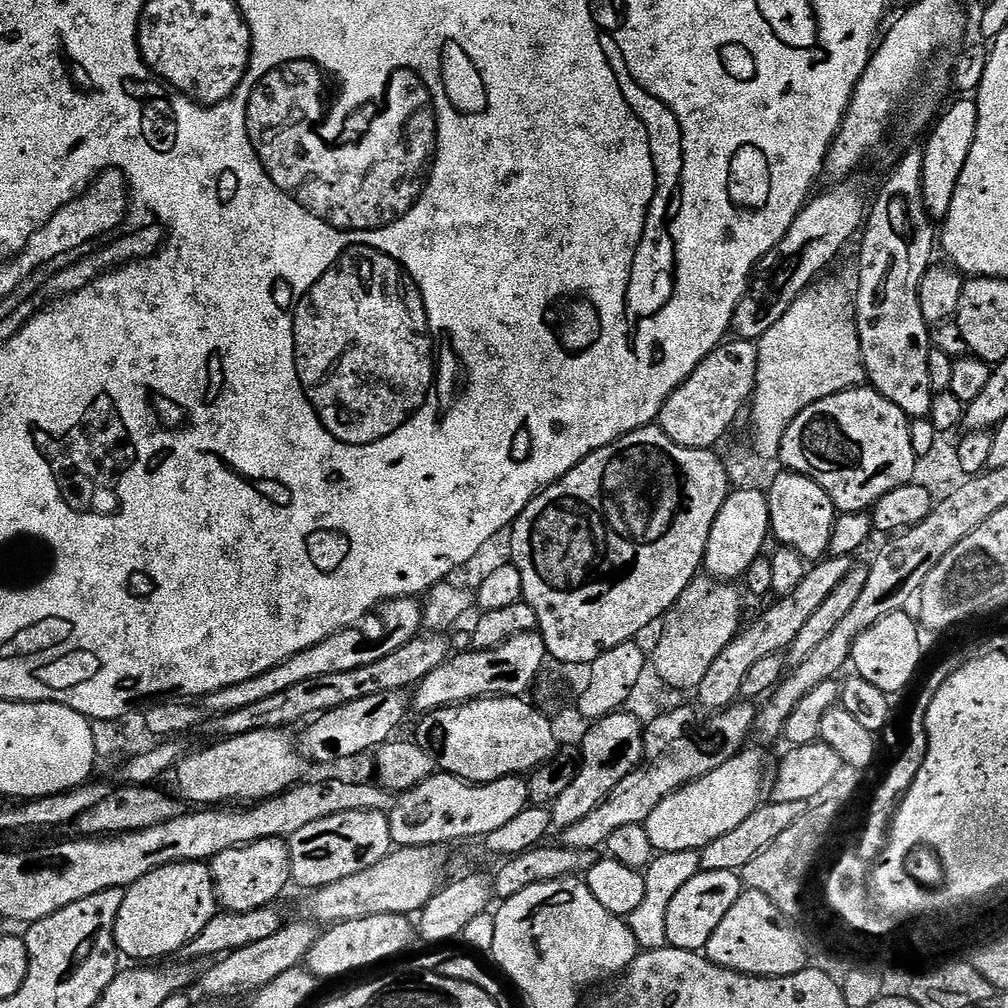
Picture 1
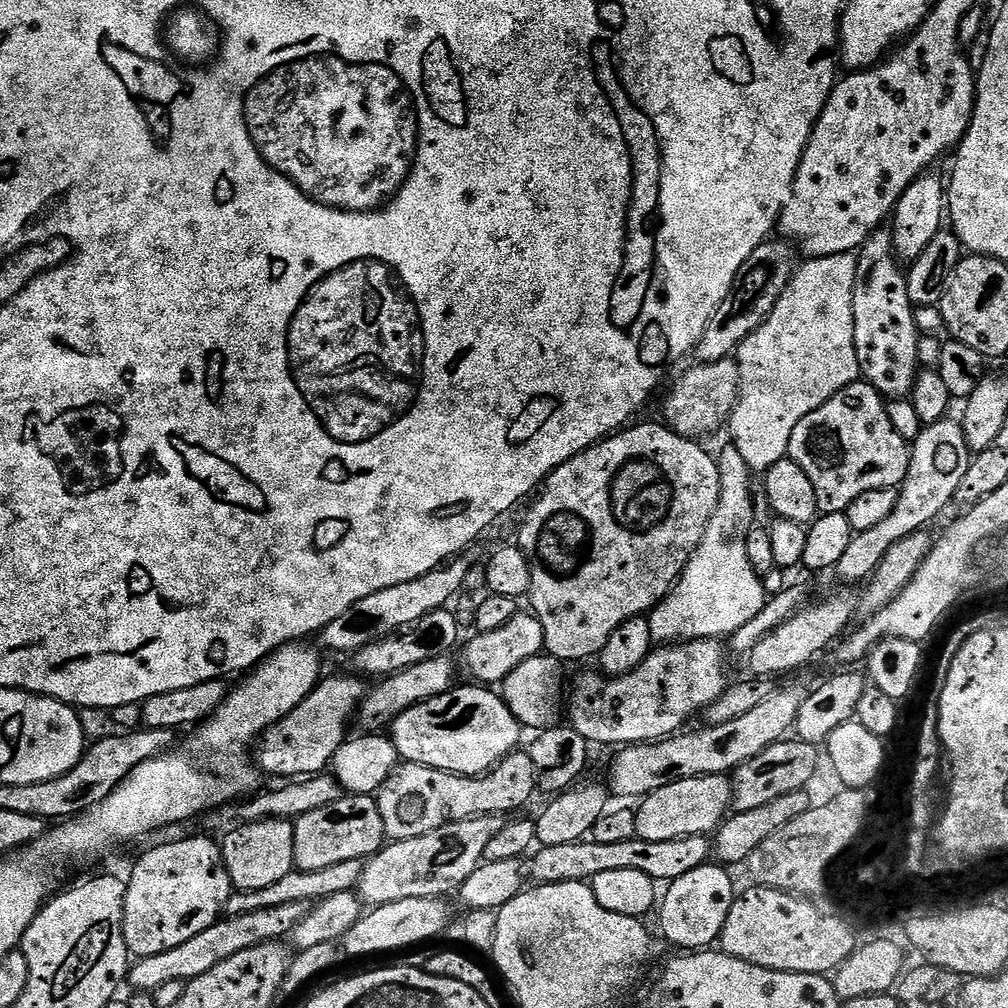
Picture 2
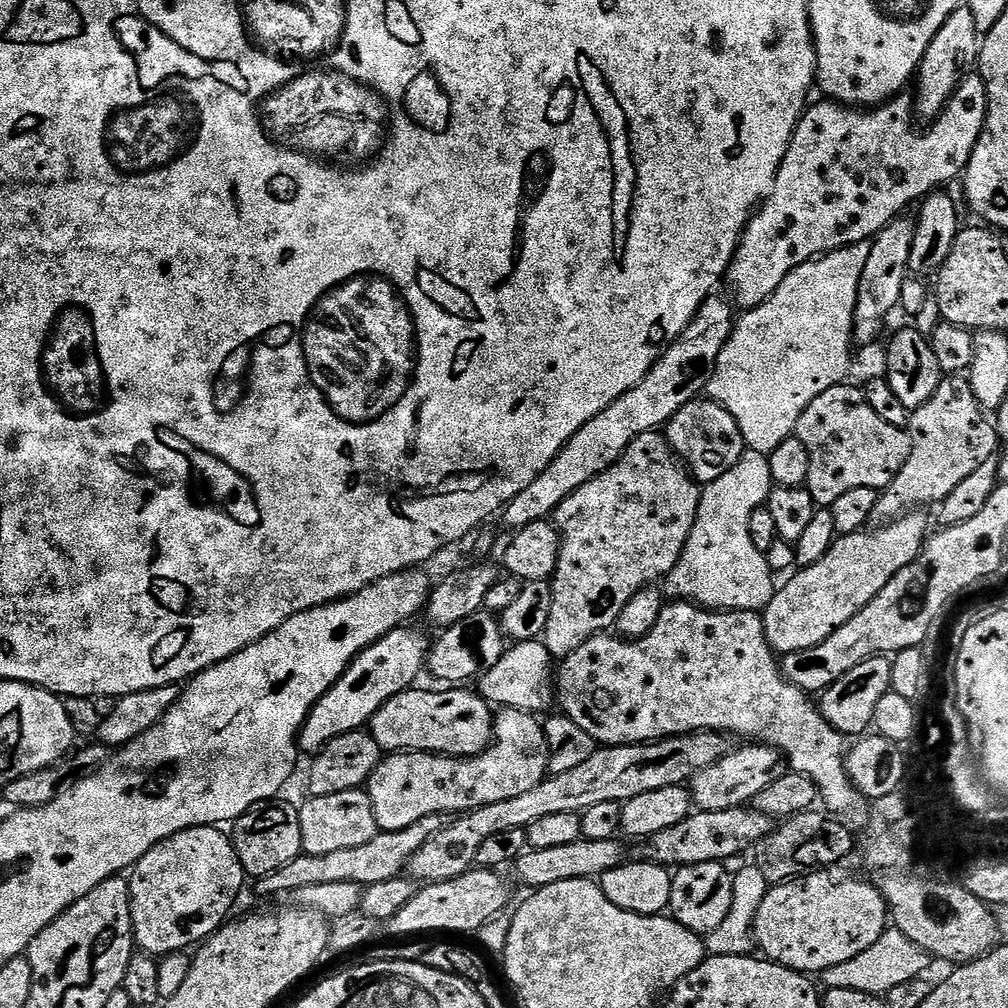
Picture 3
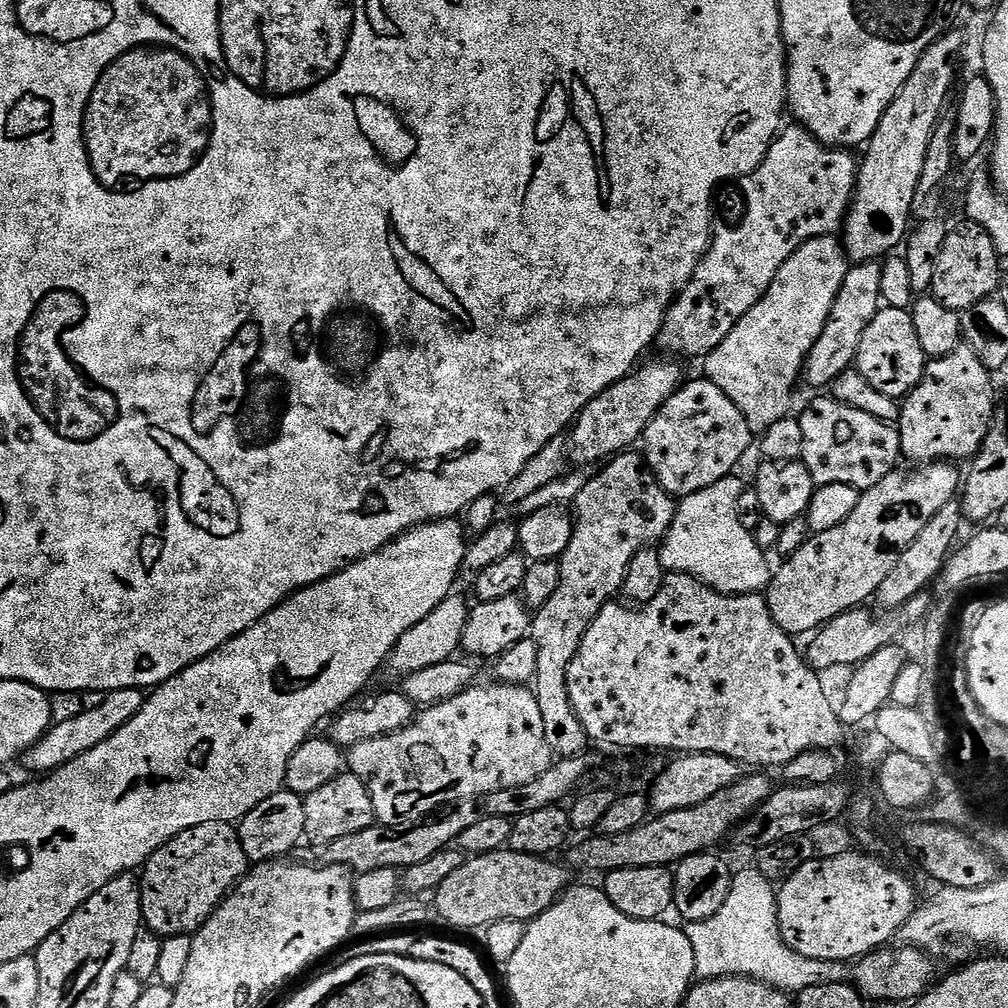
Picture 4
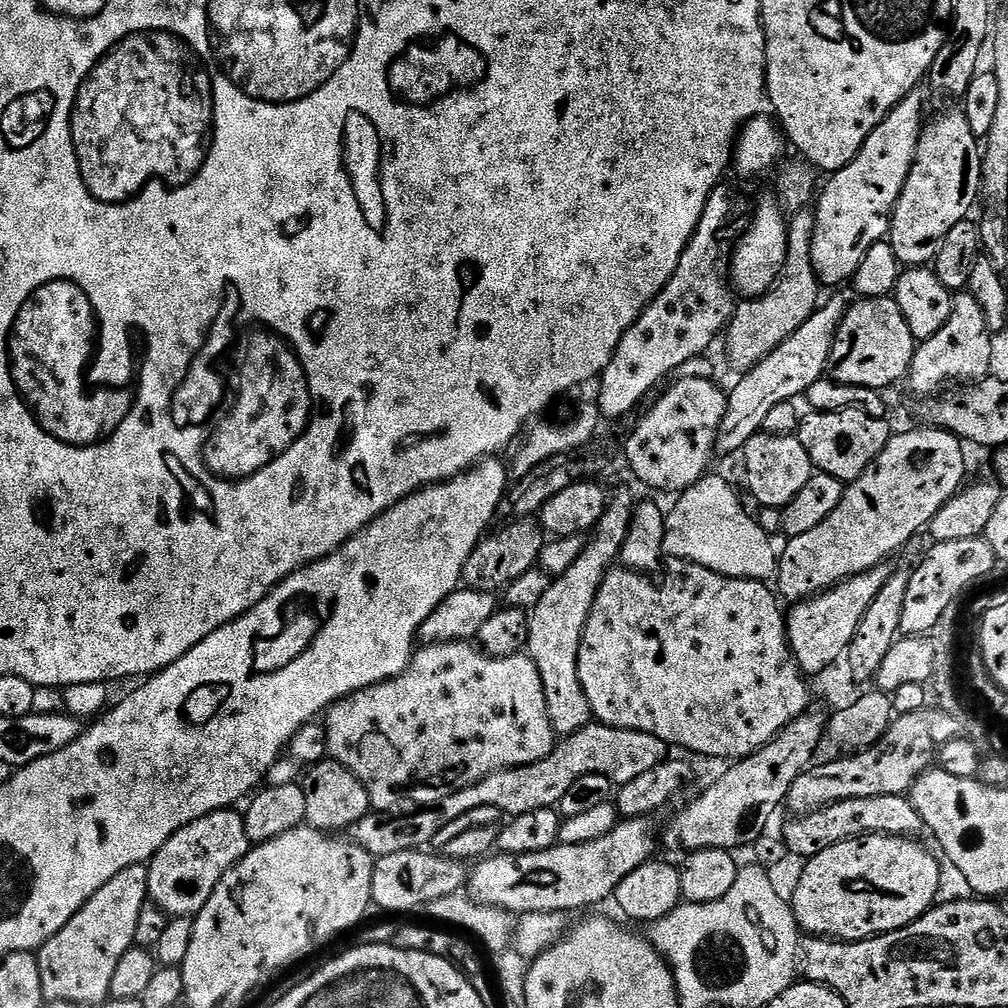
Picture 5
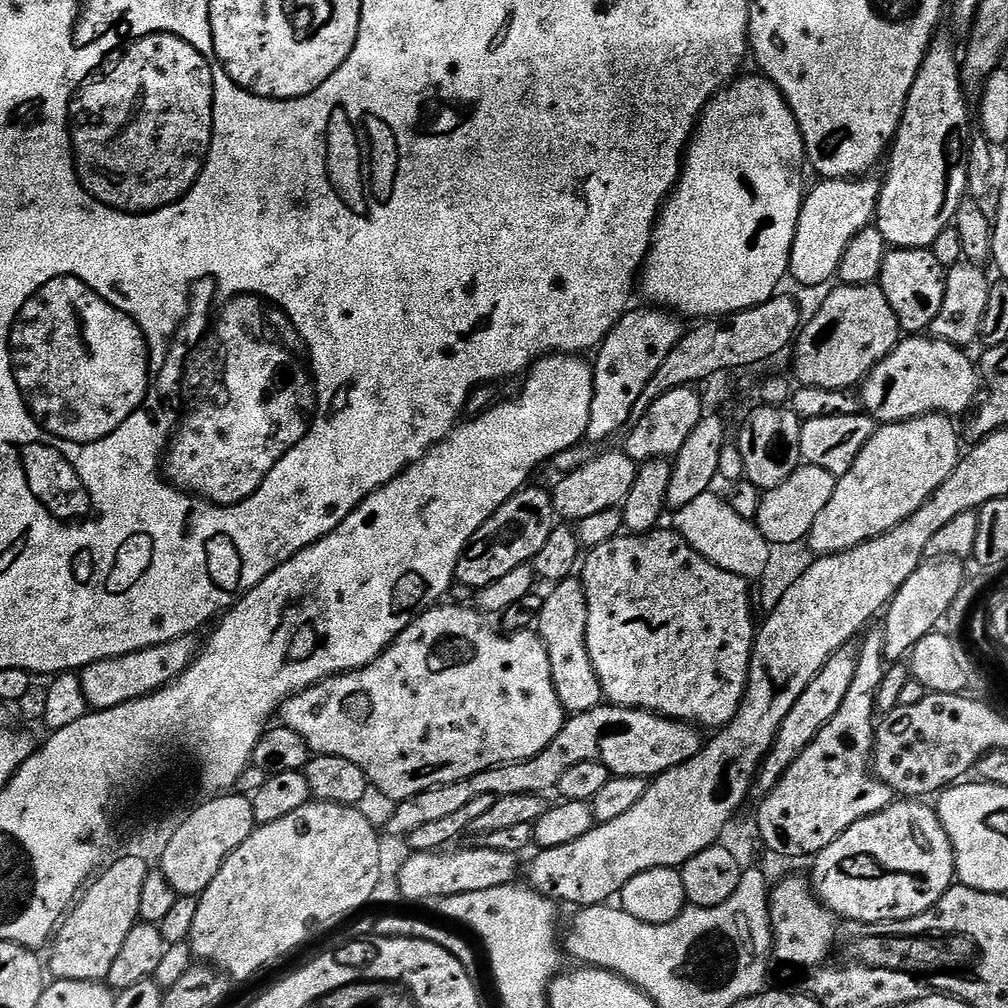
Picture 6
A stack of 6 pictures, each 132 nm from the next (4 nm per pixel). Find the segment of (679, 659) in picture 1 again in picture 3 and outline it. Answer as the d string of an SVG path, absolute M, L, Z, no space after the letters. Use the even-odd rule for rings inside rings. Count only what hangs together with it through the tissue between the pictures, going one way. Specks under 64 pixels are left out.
M749 450L745 451L733 468L722 474L722 478L703 485L690 538L678 562L662 581L663 595L676 602L687 602L703 609L722 612L760 612L767 608L774 591L774 573L768 568L765 553L757 549L751 541L747 526L750 524L751 515L767 505L773 487L767 455Z

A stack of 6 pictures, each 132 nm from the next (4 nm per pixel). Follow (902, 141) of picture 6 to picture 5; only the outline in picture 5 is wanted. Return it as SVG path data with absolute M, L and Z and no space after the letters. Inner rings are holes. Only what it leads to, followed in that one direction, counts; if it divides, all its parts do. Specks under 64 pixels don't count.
M962 110L942 114L934 119L931 117L925 123L923 131L920 132L915 162L903 184L902 194L899 195L899 200L896 203L895 212L892 215L892 228L888 235L888 242L894 250L895 257L903 267L925 267L933 263L937 251L940 249L942 238L958 222L971 215L970 210L982 192L982 156L983 149L973 121L969 120Z

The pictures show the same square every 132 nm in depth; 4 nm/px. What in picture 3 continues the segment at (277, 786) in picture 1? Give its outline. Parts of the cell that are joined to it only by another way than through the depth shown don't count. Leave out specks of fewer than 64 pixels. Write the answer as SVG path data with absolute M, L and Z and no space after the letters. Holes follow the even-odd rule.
M401 626L386 634L377 644L370 645L362 654L348 663L347 670L318 698L310 710L306 722L300 728L298 748L301 753L315 754L334 738L342 734L361 731L390 698L407 692L417 683L420 671L425 671L428 663L430 640L427 640L413 626Z

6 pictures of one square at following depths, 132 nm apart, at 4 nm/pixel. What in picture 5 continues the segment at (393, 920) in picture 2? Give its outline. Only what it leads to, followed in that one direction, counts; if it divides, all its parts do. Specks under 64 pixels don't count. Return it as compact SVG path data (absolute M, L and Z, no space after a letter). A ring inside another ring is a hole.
M621 819L606 838L594 838L594 842L581 844L557 844L550 850L542 850L538 854L525 856L505 856L492 854L479 861L471 869L466 885L466 892L473 900L480 904L492 904L509 914L523 914L525 912L567 912L575 914L579 908L588 908L591 904L600 904L603 900L611 901L616 888L626 878L626 874L634 874L638 866L649 863L653 859L652 851L658 844L658 836L652 833L647 819Z

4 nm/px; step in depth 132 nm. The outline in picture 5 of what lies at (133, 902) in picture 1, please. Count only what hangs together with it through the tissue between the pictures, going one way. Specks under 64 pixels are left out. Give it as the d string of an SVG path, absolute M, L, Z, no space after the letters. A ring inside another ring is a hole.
M232 808L206 814L198 822L190 822L154 858L148 866L148 898L169 917L190 916L195 918L210 902L210 894L222 882L222 874L233 868L247 854L250 841L246 834L243 815Z

